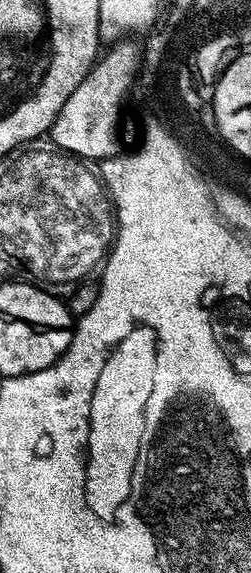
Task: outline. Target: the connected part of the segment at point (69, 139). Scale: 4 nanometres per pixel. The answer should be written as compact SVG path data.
M126 53L113 57L104 55L83 79L81 86L77 86L77 90L69 94L65 106L61 106L57 118L51 124L50 143L58 151L87 162L102 162L107 157L116 155L120 145L117 140L116 109L122 88L126 88L128 79Z

